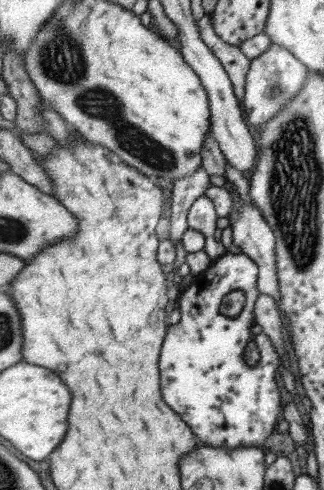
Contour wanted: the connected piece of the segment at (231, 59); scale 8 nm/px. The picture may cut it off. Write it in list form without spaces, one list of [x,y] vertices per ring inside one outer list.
[[[204,14],[202,18],[197,20],[196,28],[199,30],[199,38],[203,40],[203,44],[211,50],[211,54],[214,54],[215,58],[221,63],[232,84],[233,94],[241,102],[244,93],[244,80],[250,60],[243,55],[238,47],[223,42],[214,33],[209,14]]]

